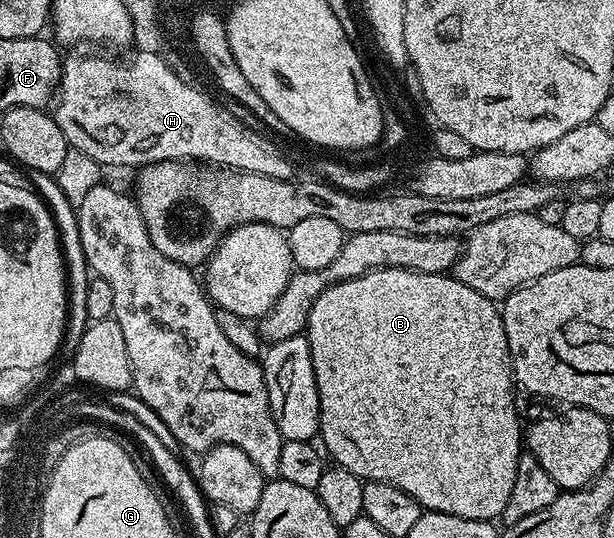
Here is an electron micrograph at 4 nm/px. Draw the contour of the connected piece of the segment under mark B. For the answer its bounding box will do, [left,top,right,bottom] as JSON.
[305,268,521,522]

